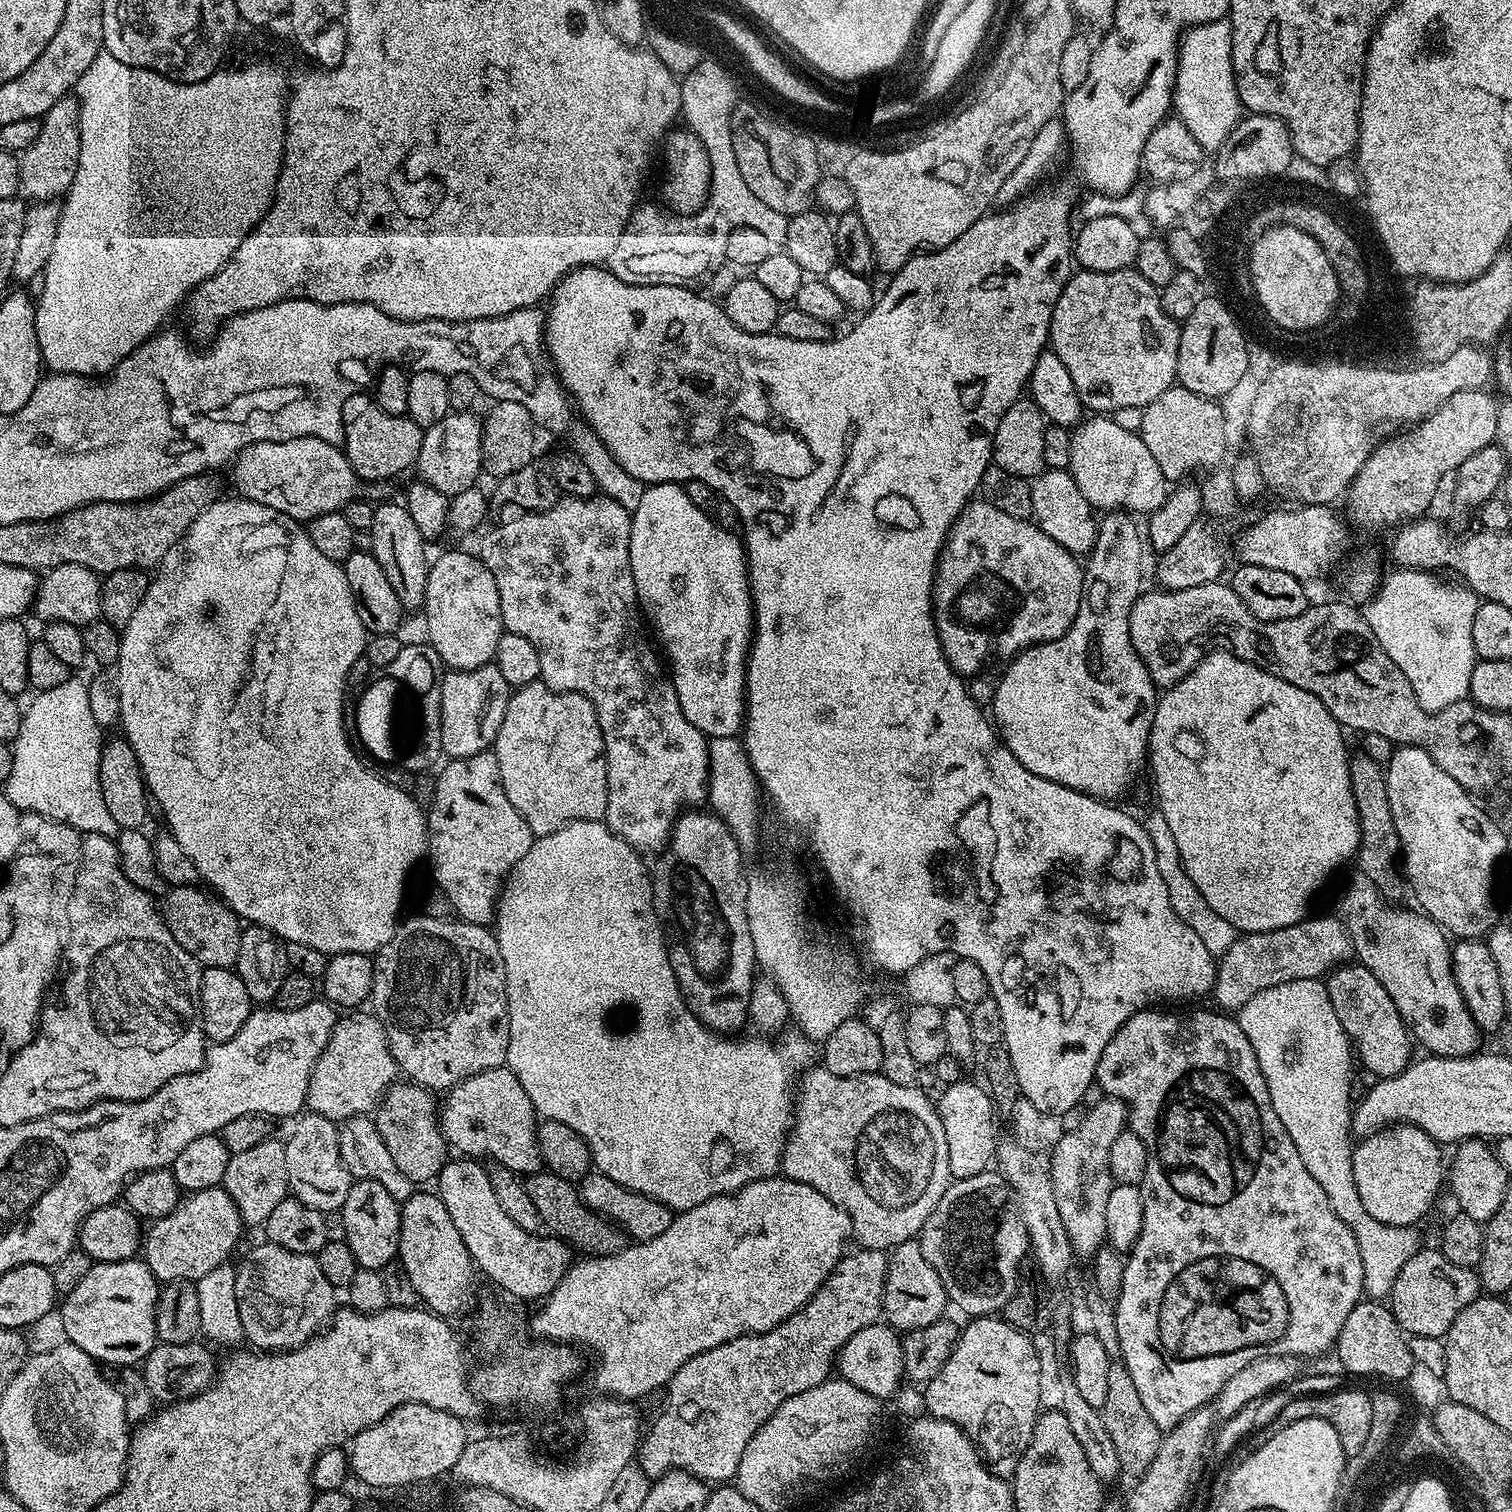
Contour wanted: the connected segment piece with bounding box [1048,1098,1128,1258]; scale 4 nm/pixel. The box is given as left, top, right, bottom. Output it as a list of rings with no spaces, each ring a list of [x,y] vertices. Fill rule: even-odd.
[[[1100,1098],[1091,1109],[1085,1111],[1078,1130],[1064,1132],[1053,1145],[1052,1160],[1048,1164],[1048,1173],[1052,1179],[1054,1198],[1062,1214],[1062,1226],[1070,1238],[1070,1246],[1077,1257],[1095,1256],[1105,1243],[1107,1232],[1106,1202],[1114,1185],[1110,1174],[1110,1146],[1114,1138],[1126,1131],[1128,1110],[1123,1100]]]

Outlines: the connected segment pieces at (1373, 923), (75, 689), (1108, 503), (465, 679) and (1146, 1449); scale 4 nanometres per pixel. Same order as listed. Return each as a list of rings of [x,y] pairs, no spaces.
[[[1359,870],[1353,871],[1344,893],[1340,896],[1334,908],[1335,915],[1339,916],[1341,923],[1352,941],[1352,951],[1355,959],[1364,967],[1369,968],[1386,986],[1386,994],[1398,1006],[1400,1016],[1408,1025],[1408,1031],[1413,1037],[1434,1056],[1470,1056],[1477,1051],[1482,1037],[1482,1029],[1474,1022],[1466,1002],[1462,998],[1462,990],[1456,981],[1452,969],[1452,944],[1443,928],[1425,916],[1423,911],[1411,912],[1408,908],[1398,908],[1395,903],[1386,902],[1374,882]]]
[[[69,678],[62,686],[54,686],[45,692],[37,691],[36,697],[23,709],[24,717],[18,738],[11,745],[10,759],[12,768],[7,780],[3,781],[2,792],[8,801],[23,812],[36,812],[60,824],[69,824],[83,832],[97,832],[99,836],[109,838],[117,835],[118,829],[110,810],[106,810],[106,801],[102,799],[100,785],[100,724],[96,721],[96,712],[92,709],[92,700],[88,697],[88,688],[82,681]]]
[[[1092,416],[1076,426],[1072,432],[1069,471],[1093,509],[1102,508],[1104,512],[1124,509],[1151,515],[1164,504],[1170,491],[1169,481],[1139,433],[1114,420],[1108,416]]]
[[[491,663],[465,672],[448,670],[445,673],[444,681],[439,681],[438,684],[443,755],[455,758],[489,751],[496,743],[502,718],[506,718],[510,695],[506,678],[502,678],[502,670],[498,670],[495,663]]]
[[[1122,1362],[1110,1363],[1110,1370],[1106,1373],[1106,1402],[1098,1409],[1098,1416],[1104,1423],[1104,1432],[1112,1443],[1112,1452],[1121,1470],[1131,1478],[1139,1478],[1150,1462],[1154,1462],[1154,1454],[1158,1454],[1162,1429],[1154,1422],[1154,1418],[1150,1418],[1134,1386],[1134,1378],[1130,1378],[1130,1370],[1126,1370]]]

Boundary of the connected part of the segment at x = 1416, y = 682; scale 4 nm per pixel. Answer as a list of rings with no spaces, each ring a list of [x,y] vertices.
[[[1395,570],[1389,576],[1383,577],[1382,583],[1376,589],[1376,595],[1367,601],[1363,609],[1364,620],[1374,630],[1382,651],[1391,658],[1395,671],[1402,673],[1406,682],[1414,690],[1418,702],[1425,712],[1431,714],[1441,712],[1459,700],[1469,699],[1470,678],[1474,666],[1478,662],[1474,650],[1472,627],[1474,614],[1481,601],[1475,592],[1459,583],[1447,584],[1439,580],[1439,575],[1428,570]]]

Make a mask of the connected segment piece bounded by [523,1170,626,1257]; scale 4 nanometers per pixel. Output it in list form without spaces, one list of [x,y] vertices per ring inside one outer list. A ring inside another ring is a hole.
[[[541,1170],[531,1173],[523,1181],[526,1194],[530,1196],[530,1202],[538,1209],[541,1225],[552,1236],[567,1241],[573,1249],[587,1254],[589,1257],[609,1256],[615,1252],[621,1252],[626,1246],[626,1236],[617,1225],[609,1222],[598,1212],[587,1208],[584,1201],[580,1199],[577,1185],[571,1180],[558,1178],[553,1172]]]

